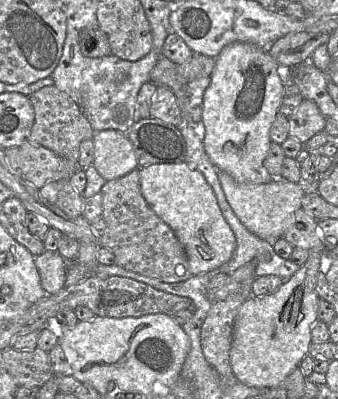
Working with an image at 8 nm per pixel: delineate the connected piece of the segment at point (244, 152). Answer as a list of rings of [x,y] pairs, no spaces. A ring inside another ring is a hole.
[[[246,42],[230,43],[217,56],[215,68],[210,76],[210,85],[203,95],[202,124],[205,152],[217,170],[228,173],[237,182],[265,184],[274,180],[263,162],[271,143],[269,131],[278,113],[284,90],[278,66],[276,60],[265,49]]]

